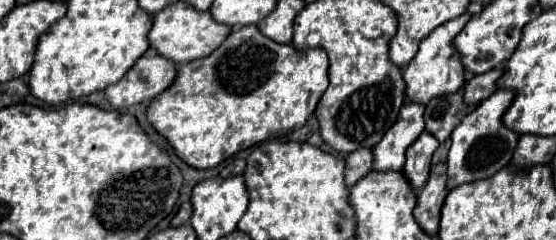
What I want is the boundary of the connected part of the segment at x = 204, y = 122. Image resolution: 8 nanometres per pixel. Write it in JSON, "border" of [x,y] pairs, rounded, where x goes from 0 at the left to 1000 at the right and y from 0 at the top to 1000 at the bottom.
{"border":[[[442,104],[428,129],[417,129],[381,229],[320,279],[320,321],[313,354],[270,429],[266,496],[277,538],[306,588],[327,671],[353,704],[378,704],[417,654],[432,621],[446,621],[496,563],[511,563],[529,529],[540,538],[568,463],[568,438],[586,363],[590,229],[583,204],[572,196],[536,213],[525,188],[504,188],[468,146],[460,104]]]}

